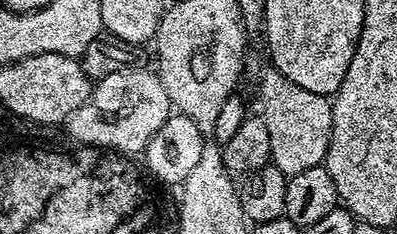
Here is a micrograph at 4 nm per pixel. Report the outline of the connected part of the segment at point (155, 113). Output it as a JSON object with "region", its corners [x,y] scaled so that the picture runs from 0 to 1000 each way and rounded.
{"region":[[[335,278],[239,342],[222,457],[181,504],[181,564],[222,607],[282,611],[312,662],[343,671],[373,632],[378,585],[408,551],[436,474],[401,316],[390,299],[360,303],[353,278]]]}

